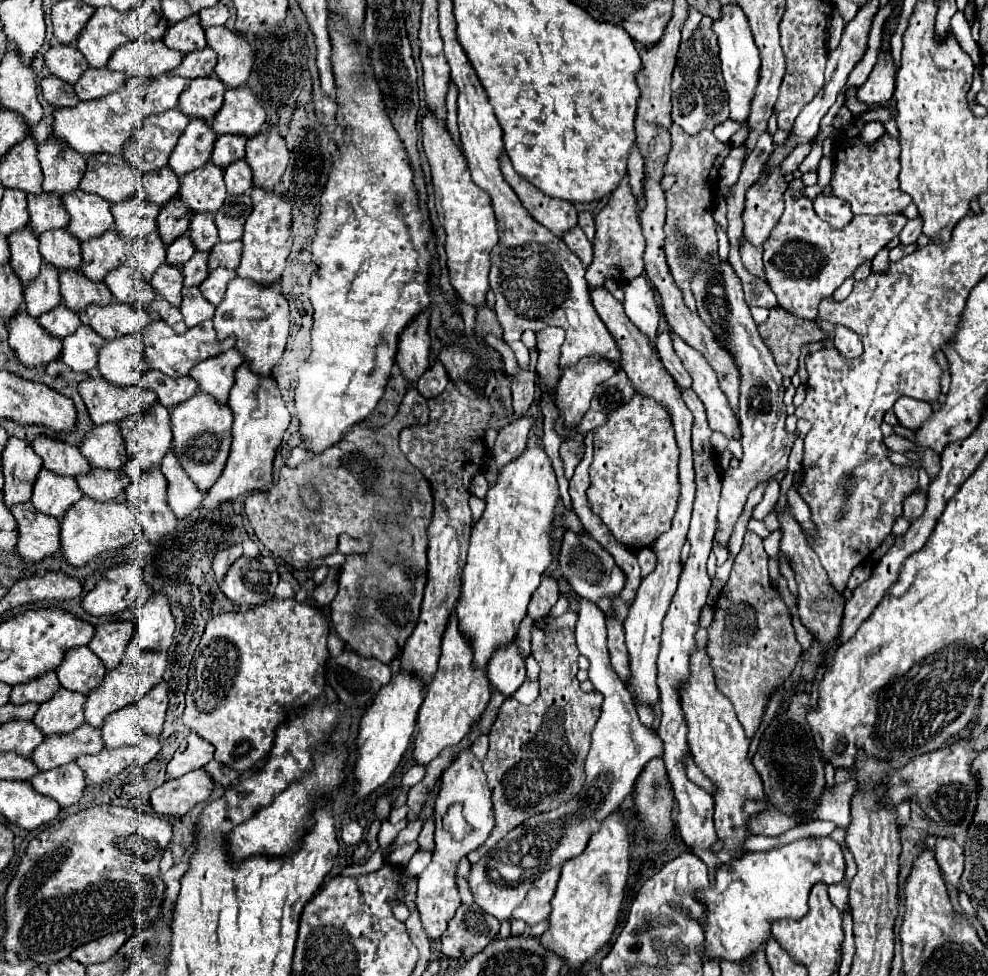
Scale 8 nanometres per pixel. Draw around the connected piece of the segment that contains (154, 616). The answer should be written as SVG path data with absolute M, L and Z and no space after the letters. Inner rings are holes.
M152 594L148 602L140 608L136 630L130 646L146 652L168 650L174 634L174 617L170 612L170 602L166 596Z

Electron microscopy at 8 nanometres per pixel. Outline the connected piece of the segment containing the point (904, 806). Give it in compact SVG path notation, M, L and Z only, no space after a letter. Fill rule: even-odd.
M905 801L899 804L896 808L896 822L898 826L902 829L910 819L910 801Z

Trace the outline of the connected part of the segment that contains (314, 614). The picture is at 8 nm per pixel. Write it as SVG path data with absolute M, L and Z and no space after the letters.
M296 598L270 600L246 612L228 612L208 620L202 640L194 652L188 690L184 724L204 736L216 752L214 758L230 768L244 772L258 760L266 758L274 744L274 732L288 714L304 704L310 704L324 692L324 664L328 660L328 620L312 602L298 602Z

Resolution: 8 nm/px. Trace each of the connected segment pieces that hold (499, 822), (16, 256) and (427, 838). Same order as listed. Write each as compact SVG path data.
M576 612L554 618L544 616L532 628L532 656L540 666L540 696L532 704L504 700L494 728L490 732L490 750L482 762L492 788L492 804L496 812L496 828L490 840L474 852L470 862L478 862L498 840L520 826L528 816L528 808L538 806L548 812L570 800L582 790L584 760L590 748L592 730L600 718L602 694L586 694L576 680L578 646L574 638Z
M22 228L22 232L14 232L8 240L10 244L10 266L18 280L26 286L38 274L42 266L42 256L38 252L38 238L30 236L30 228Z
M428 818L428 822L424 824L424 828L418 836L418 846L420 846L422 852L432 852L432 848L434 848L432 834L434 834L434 822L432 822L432 818Z

